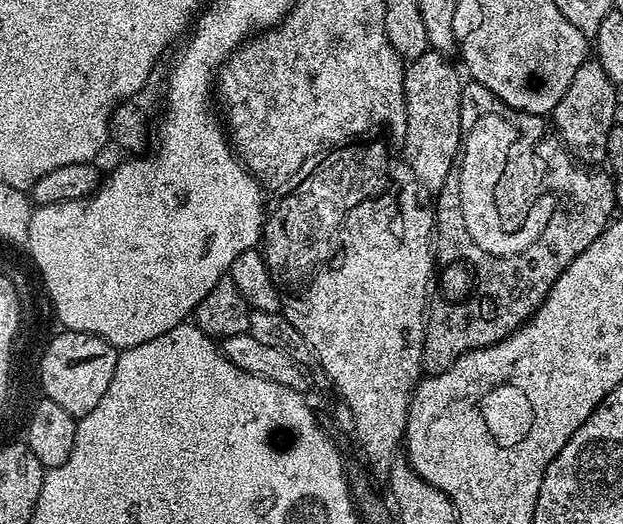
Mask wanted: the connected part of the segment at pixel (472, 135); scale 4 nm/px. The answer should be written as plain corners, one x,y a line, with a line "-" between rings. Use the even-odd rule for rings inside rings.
485,111
478,114
474,123
464,132
459,164
455,175
456,204
465,219
467,234
471,241
494,257
512,257
525,251
545,231
550,215
547,213
495,213
495,185
500,172
497,164
503,159
505,149
519,139
519,133
510,119
497,114
497,111

